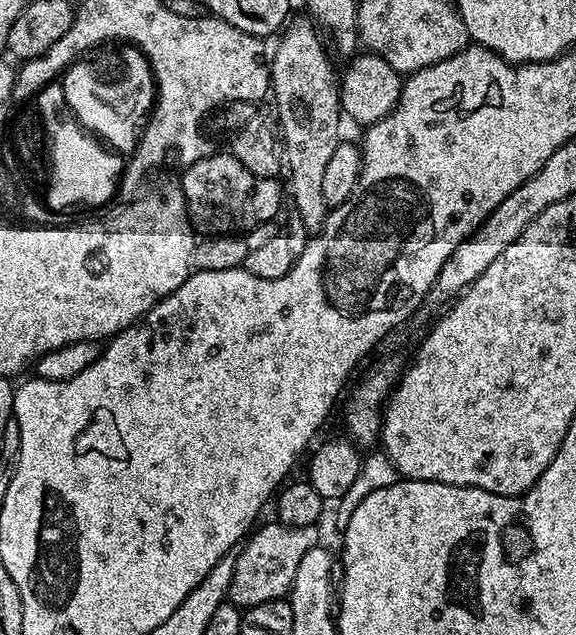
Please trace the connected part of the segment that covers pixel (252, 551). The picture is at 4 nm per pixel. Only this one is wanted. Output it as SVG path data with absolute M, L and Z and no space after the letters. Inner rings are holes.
M276 520L260 526L252 531L248 540L240 547L235 576L231 576L228 601L238 608L258 606L275 598L285 598L293 587L295 572L299 572L303 556L307 556L307 552L311 552L311 548L322 541L317 526L285 526Z

